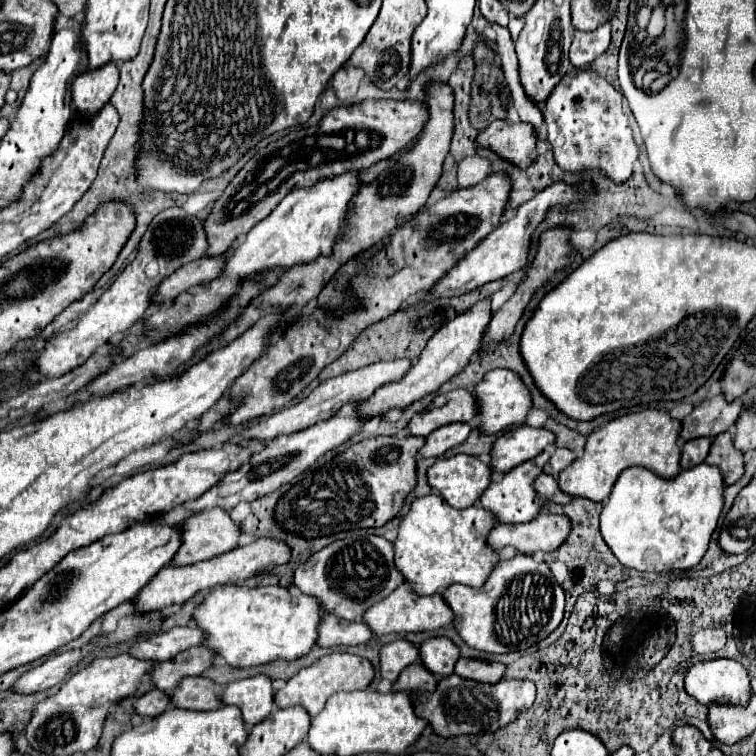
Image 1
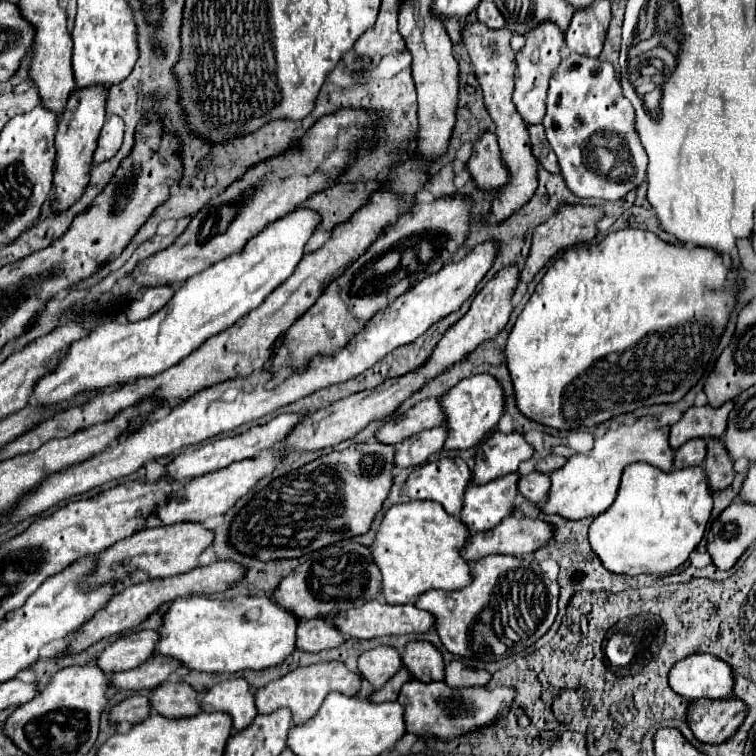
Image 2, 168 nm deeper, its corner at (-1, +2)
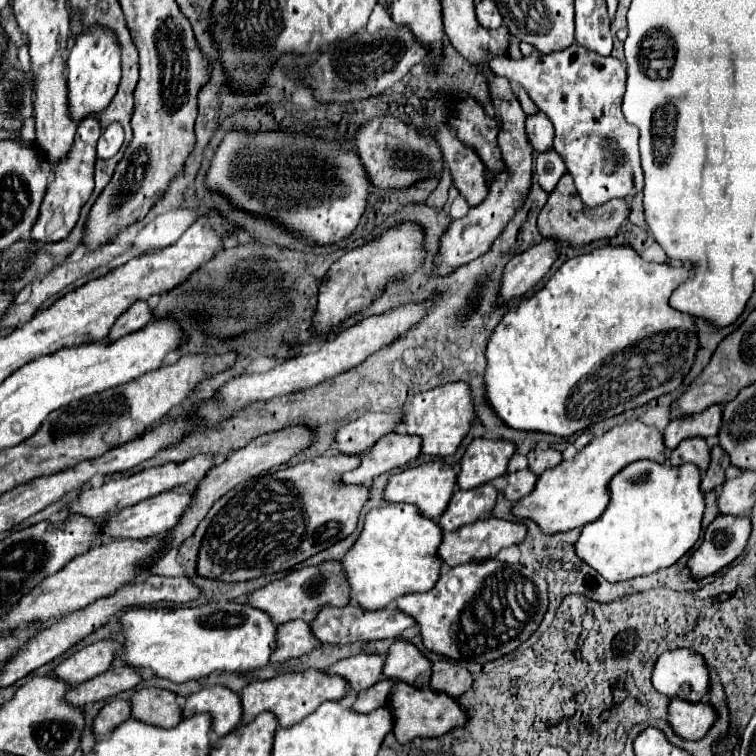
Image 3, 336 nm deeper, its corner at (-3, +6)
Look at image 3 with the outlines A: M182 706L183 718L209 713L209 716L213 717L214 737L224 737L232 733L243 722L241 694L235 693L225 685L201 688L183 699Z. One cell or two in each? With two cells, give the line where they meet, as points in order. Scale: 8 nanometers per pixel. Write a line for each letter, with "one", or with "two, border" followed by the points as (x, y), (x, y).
A: one

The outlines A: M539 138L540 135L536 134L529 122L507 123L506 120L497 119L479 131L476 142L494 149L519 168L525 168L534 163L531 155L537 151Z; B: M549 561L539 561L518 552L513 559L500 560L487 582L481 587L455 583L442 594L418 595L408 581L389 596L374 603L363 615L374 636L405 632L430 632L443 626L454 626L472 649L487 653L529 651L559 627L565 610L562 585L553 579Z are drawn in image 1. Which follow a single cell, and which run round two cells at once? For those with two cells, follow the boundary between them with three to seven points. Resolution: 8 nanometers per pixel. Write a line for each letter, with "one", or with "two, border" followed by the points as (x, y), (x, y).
A: one
B: two, border (442, 594), (442, 598), (454, 615), (452, 625)

